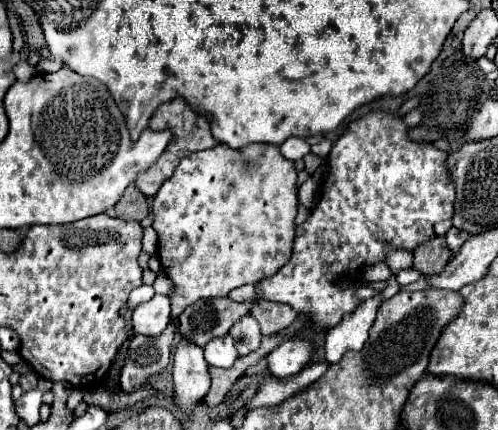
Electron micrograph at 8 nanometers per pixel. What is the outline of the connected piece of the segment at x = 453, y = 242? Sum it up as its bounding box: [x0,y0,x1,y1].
[445,227,469,255]

